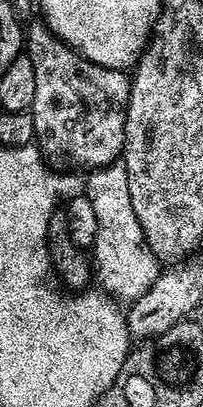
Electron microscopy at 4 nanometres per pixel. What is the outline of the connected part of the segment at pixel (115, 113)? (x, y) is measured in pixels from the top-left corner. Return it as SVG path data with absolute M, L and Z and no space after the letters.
M43 23L26 30L25 56L33 63L33 75L37 75L37 95L33 95L29 112L33 115L38 148L52 162L63 161L68 157L73 164L80 165L86 171L116 164L123 152L125 119L131 90L130 76L122 68L85 60L76 49L55 36Z

